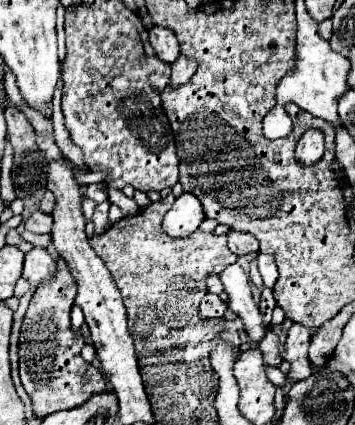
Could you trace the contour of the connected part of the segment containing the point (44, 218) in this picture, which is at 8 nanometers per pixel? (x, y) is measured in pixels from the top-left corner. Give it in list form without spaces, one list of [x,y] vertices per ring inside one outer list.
[[[34,212],[26,222],[24,222],[26,230],[30,232],[38,232],[38,234],[48,234],[54,226],[52,222],[52,216],[50,214],[44,214],[44,212]]]

